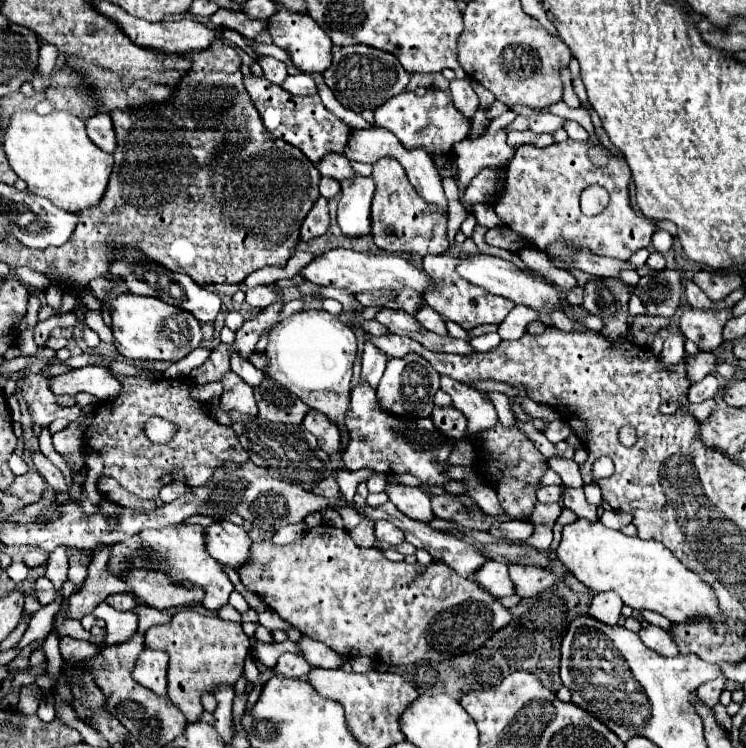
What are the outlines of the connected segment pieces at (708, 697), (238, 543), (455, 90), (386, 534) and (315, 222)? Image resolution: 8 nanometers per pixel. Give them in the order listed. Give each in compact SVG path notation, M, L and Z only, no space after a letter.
M720 677L716 681L710 681L710 683L704 683L700 689L698 689L698 697L700 701L704 701L704 705L708 707L714 707L718 703L718 697L724 689L724 683L726 683L726 677Z
M218 521L204 529L204 545L208 553L222 565L238 569L250 557L248 533L230 521Z
M454 79L450 83L450 93L452 93L452 99L454 99L454 107L460 109L460 113L466 119L472 119L476 109L478 109L478 95L470 87L468 79Z
M376 521L376 539L390 545L400 545L404 541L404 533L390 521Z
M320 197L312 211L306 215L306 219L302 221L300 227L300 241L310 241L314 237L320 237L326 233L330 225L330 217L328 217L328 201L324 201L324 197Z

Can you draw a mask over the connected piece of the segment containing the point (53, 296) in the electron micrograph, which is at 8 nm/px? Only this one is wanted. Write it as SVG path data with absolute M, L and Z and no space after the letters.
M50 285L46 289L46 303L56 311L60 313L60 307L62 307L62 289L58 289L58 285Z

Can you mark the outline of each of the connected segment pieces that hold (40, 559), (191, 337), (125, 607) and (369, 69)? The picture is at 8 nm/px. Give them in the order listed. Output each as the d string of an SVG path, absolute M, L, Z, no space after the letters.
M32 549L32 551L28 551L28 553L24 555L22 563L24 563L26 567L32 569L32 567L42 565L46 559L48 559L48 553L46 553L46 551L42 551L42 549Z
M134 293L118 295L112 303L112 333L114 345L126 359L132 361L180 361L194 351L202 341L200 323L182 309L168 305L156 297Z
M116 593L116 595L110 595L110 597L106 599L106 603L112 605L114 609L118 609L118 611L130 611L130 609L136 607L136 601L134 601L134 597L132 597L130 593Z
M348 45L348 47L334 47L332 51L332 65L324 71L326 85L332 89L334 97L346 107L356 113L364 109L376 109L390 97L402 93L410 81L410 73L392 57L392 53L384 53L380 49L372 49L368 45Z

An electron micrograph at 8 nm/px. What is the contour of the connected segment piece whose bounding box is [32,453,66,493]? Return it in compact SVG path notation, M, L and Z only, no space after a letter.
M32 453L32 463L36 463L36 471L46 479L46 483L54 489L54 493L64 493L64 491L66 491L64 475L62 475L60 469L54 467L46 457L38 457L38 459L34 461L34 453Z

